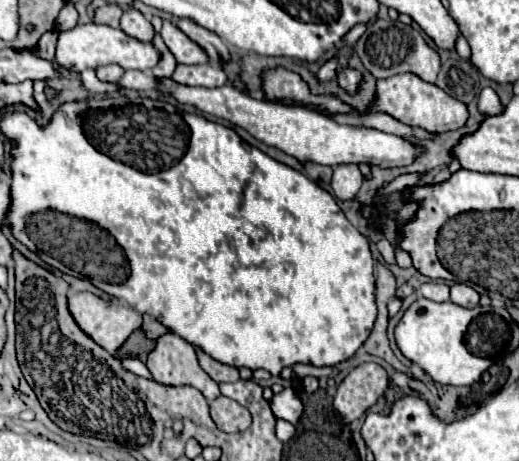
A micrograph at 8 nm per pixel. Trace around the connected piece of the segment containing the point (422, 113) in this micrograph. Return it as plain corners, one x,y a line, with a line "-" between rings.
397,74
385,80
377,80
377,94
373,104
367,108
367,112
385,112
393,116
395,120
409,124
409,126
421,126
429,132
451,132
465,126
469,112
467,106
449,94
445,94
435,84
419,80
415,74

